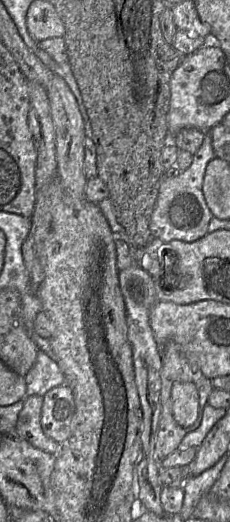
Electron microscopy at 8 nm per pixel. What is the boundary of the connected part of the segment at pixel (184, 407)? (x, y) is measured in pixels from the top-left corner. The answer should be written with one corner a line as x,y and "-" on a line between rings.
175,382
171,389
172,415
181,427
191,426
198,414
199,394
192,382

